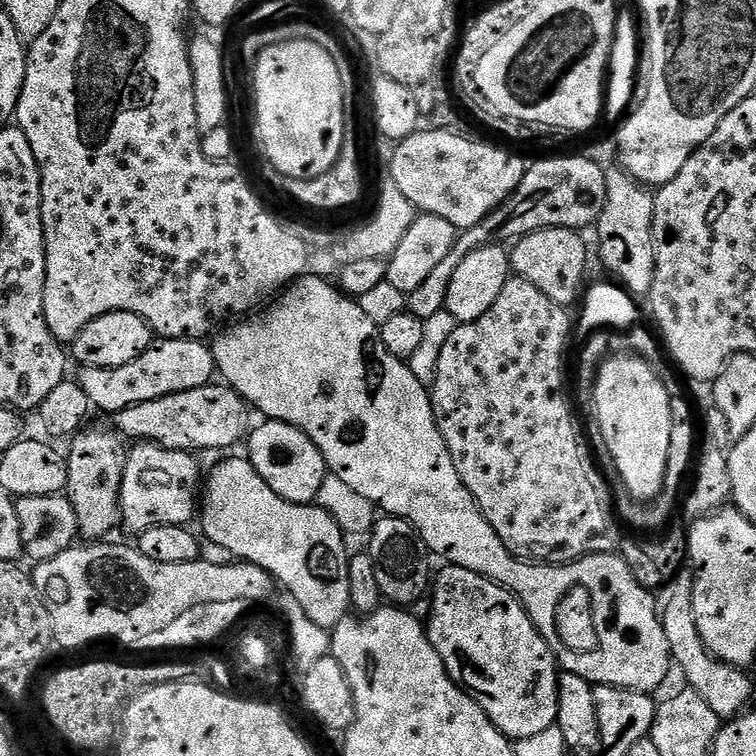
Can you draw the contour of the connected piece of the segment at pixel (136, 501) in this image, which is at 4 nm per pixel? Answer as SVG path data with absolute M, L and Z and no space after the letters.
M140 442L128 453L126 474L120 491L122 528L133 534L150 530L150 526L193 523L198 512L198 493L202 488L200 464L191 452L166 450L160 444Z

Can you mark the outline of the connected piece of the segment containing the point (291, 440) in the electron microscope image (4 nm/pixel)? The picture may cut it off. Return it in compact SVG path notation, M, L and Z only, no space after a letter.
M265 419L260 423L264 424L258 425L259 423L257 423L247 437L246 459L254 466L254 470L258 470L258 474L262 474L262 482L266 482L266 486L270 486L270 490L274 490L274 494L278 494L278 498L286 498L286 502L294 502L295 504L313 503L318 490L322 490L322 482L330 474L318 446L314 446L314 442L310 442L310 438L303 430L290 426L281 420Z

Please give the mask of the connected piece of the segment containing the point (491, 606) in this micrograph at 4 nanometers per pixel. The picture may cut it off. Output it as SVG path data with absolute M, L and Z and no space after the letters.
M444 566L444 569L437 576L435 573L434 579L430 584L430 600L431 596L432 613L429 614L428 620L426 616L426 627L434 650L438 650L438 658L442 658L442 662L446 666L446 670L453 682L467 696L474 698L474 702L478 702L478 706L482 706L482 710L490 718L490 722L494 722L494 726L498 726L500 733L515 742L522 738L534 738L534 734L542 734L542 730L550 730L554 727L558 718L558 682L560 681L561 669L556 663L556 655L550 650L546 638L542 638L542 634L534 626L530 614L524 609L524 603L514 593L506 591L502 585L495 584L482 574L478 574L474 570L466 570L465 568L457 568L455 566Z

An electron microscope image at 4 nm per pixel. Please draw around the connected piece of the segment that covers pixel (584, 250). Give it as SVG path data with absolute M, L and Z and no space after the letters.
M543 228L520 237L510 248L511 271L526 282L534 282L534 286L538 286L538 290L542 290L546 298L565 306L572 306L572 303L575 305L581 299L582 289L585 287L584 271L588 268L588 248L580 236L583 235L575 228Z

